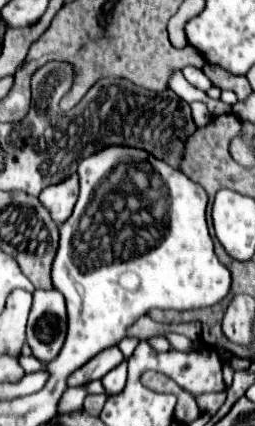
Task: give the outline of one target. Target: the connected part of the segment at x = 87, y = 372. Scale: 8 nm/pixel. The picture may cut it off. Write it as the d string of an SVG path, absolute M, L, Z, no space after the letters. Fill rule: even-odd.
M119 347L105 349L105 351L97 353L91 361L87 361L81 369L77 369L69 375L69 387L77 387L77 385L85 385L95 379L103 379L103 375L107 375L109 369L115 369L123 361L125 361L125 357L119 351Z

